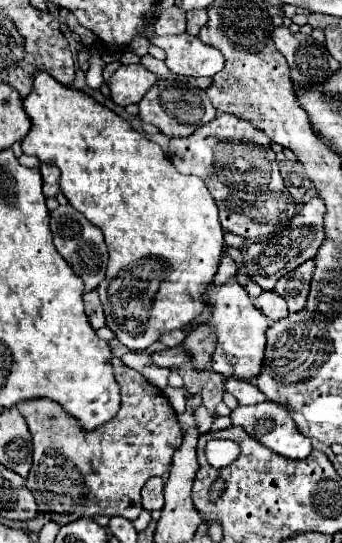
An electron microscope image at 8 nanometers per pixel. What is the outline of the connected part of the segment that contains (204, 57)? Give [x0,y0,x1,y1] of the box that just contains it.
[151,36,223,76]

